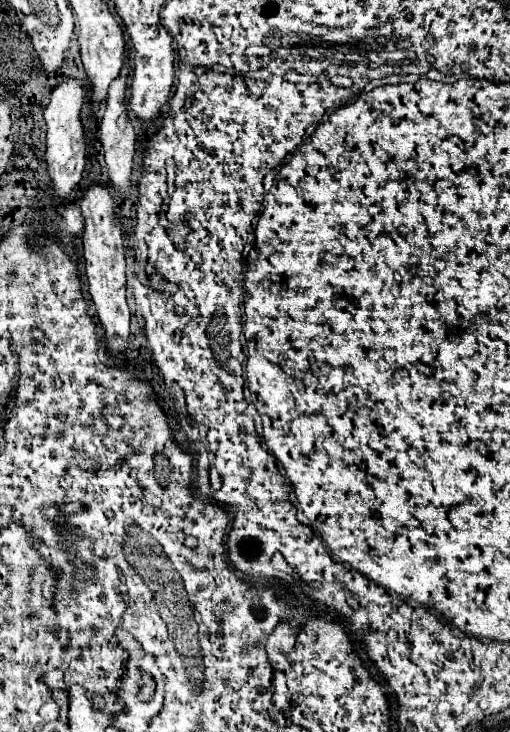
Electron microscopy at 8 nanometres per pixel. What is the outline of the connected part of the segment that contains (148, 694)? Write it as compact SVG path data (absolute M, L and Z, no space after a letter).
M146 674L142 682L144 682L144 684L142 684L142 690L140 690L138 698L144 700L144 702L148 702L148 700L152 698L152 694L154 694L154 678L152 678L150 674Z

